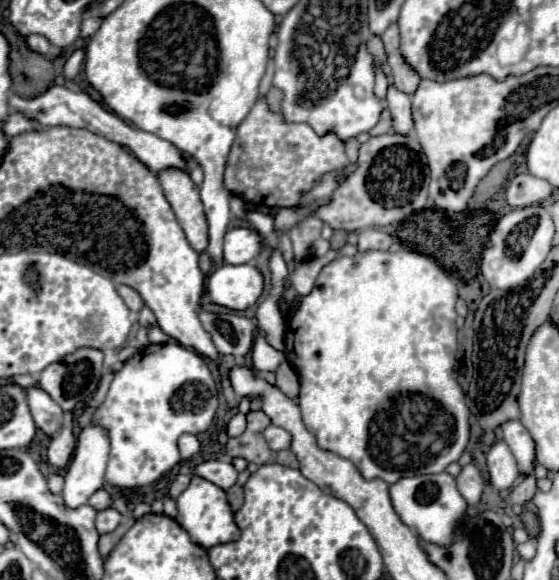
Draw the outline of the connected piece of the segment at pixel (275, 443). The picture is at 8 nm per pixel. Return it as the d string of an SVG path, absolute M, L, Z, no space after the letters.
M273 424L263 432L263 436L265 436L265 440L273 452L285 450L291 444L291 434L279 426L273 426Z

